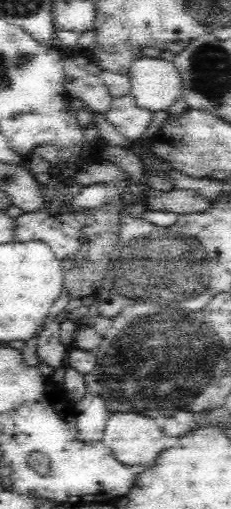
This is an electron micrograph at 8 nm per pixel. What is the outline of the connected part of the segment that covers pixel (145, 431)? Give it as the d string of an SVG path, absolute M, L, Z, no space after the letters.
M110 413L102 441L117 461L127 466L151 464L160 452L174 444L174 439L162 432L161 420L135 413Z

